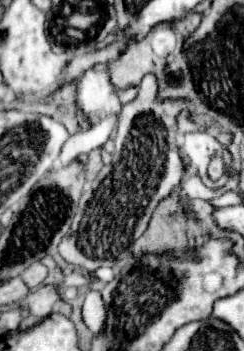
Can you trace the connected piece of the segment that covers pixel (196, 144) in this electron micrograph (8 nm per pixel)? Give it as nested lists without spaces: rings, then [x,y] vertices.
[[[205,132],[187,134],[183,138],[183,152],[189,156],[189,160],[197,166],[199,172],[207,170],[213,152],[219,150],[219,148],[221,148],[221,144],[215,138],[211,138],[209,134],[205,134]]]

